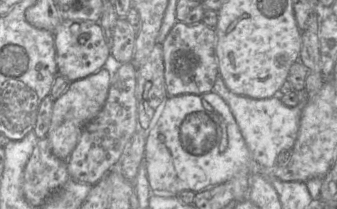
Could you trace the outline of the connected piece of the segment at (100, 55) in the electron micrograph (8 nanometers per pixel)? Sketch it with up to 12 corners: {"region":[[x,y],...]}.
{"region":[[99,22],[54,31],[58,74],[73,82],[111,55]]}

